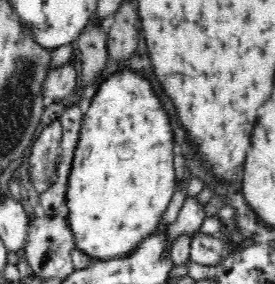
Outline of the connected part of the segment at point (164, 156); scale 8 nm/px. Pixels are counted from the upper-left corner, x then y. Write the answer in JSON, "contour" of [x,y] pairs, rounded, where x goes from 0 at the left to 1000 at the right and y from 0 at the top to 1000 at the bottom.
{"contour":[[[473,246],[371,289],[302,415],[236,690],[244,789],[273,877],[327,905],[335,923],[440,915],[502,891],[516,856],[560,835],[578,806],[589,754],[640,673],[633,549],[625,454],[545,292]]]}

